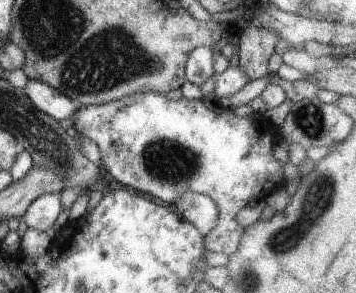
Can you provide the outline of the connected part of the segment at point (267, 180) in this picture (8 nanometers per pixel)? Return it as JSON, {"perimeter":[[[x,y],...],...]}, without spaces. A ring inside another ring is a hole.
{"perimeter":[[[137,93],[105,104],[81,106],[72,117],[76,132],[91,138],[99,147],[101,165],[113,183],[135,190],[141,196],[149,194],[169,203],[187,191],[210,196],[218,206],[218,221],[215,228],[204,235],[204,243],[212,254],[229,256],[237,250],[244,231],[236,221],[236,214],[246,204],[257,202],[283,187],[285,182],[281,161],[271,154],[276,129],[257,112],[237,117],[233,111],[224,107],[209,110],[199,99],[182,97],[172,101],[161,93]]]}

